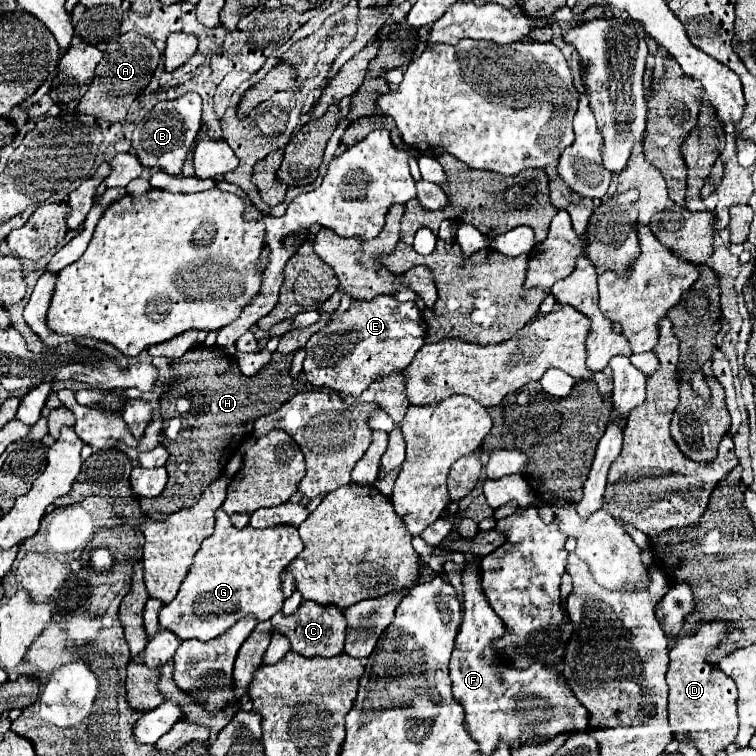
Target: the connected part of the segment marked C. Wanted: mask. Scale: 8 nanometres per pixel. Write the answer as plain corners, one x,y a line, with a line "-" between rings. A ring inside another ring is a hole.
307,600
301,604
301,608
293,616
283,616
279,612
277,616
271,618
271,622
275,628
273,632
287,636
291,642
291,650
305,656
305,658
315,658
315,656
333,658
343,652
347,622
345,622
343,612
337,608
321,608
319,604
313,604

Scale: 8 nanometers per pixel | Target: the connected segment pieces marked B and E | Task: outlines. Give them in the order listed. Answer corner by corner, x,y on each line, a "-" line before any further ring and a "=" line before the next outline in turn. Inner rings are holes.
189,92
177,100
163,100
135,126
131,152
145,168
159,168
169,176
181,176
183,164
193,150
195,138
201,130
201,98
=
387,294
377,296
371,302
353,300
343,314
329,320
325,328
321,328
309,338
305,346
307,358
303,362
303,372
307,374
313,386
331,388
339,394
359,396
365,390
365,386
381,380
395,370
405,370
411,364
417,350
423,346
423,342
425,342
425,330
421,326
421,312
415,302
399,302

